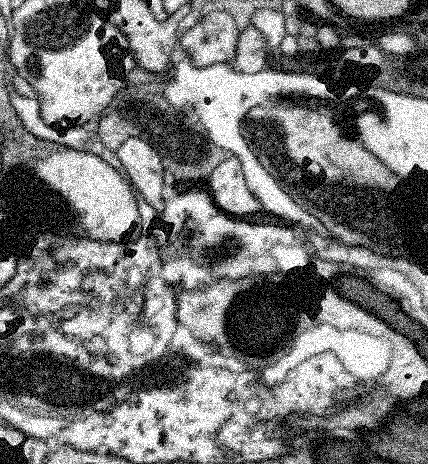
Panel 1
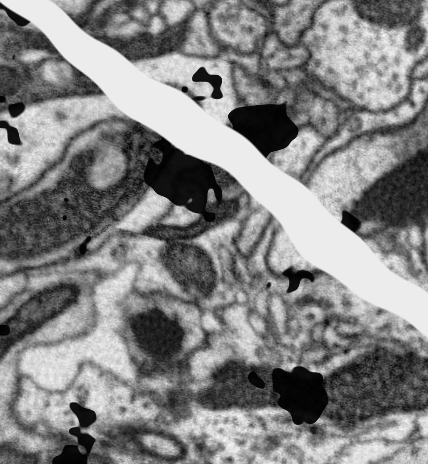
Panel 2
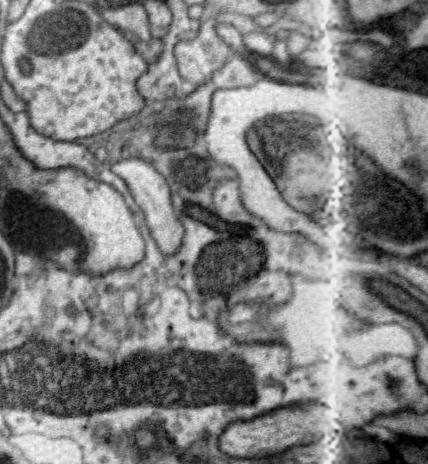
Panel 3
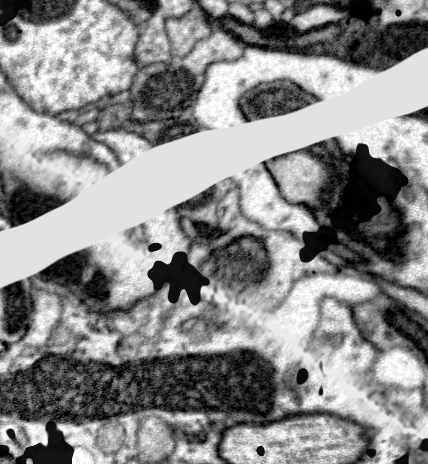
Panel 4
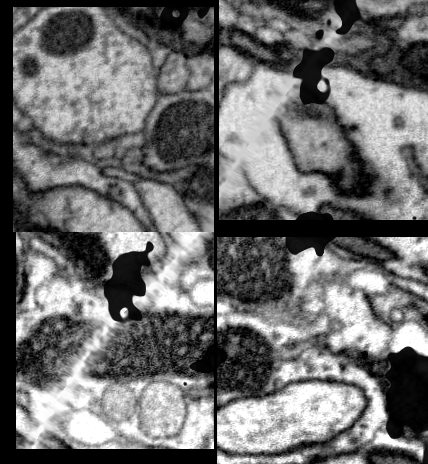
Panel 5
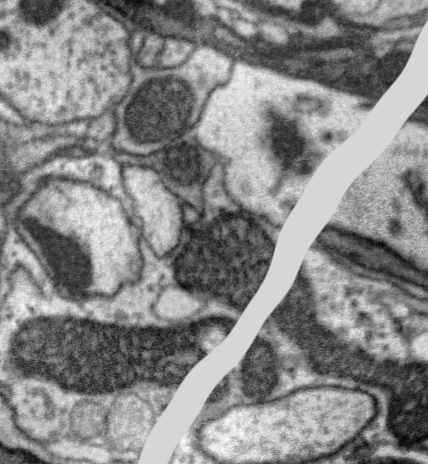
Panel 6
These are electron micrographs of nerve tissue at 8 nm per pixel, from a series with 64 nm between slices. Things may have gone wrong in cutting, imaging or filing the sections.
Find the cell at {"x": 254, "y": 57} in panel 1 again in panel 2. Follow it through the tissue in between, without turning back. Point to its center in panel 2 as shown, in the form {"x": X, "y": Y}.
{"x": 197, "y": 41}

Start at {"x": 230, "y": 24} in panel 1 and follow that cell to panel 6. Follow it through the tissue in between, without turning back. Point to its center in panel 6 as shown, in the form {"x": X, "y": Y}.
{"x": 176, "y": 52}

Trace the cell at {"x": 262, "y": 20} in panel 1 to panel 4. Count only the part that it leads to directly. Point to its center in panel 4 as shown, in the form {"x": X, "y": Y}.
{"x": 242, "y": 14}

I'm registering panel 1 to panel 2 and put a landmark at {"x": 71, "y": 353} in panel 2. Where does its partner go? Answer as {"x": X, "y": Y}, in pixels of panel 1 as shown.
{"x": 348, "y": 342}

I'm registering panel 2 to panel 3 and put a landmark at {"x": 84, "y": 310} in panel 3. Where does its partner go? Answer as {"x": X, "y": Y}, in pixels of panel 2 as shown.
{"x": 328, "y": 320}

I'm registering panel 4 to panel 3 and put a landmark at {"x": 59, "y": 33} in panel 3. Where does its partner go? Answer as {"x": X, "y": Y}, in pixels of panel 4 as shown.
{"x": 47, "y": 3}

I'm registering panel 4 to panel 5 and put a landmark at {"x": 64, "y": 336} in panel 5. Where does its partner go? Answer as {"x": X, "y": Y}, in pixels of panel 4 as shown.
{"x": 66, "y": 370}

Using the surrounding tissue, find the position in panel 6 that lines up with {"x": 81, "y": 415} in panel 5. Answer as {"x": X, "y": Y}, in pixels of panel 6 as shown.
{"x": 53, "y": 431}

